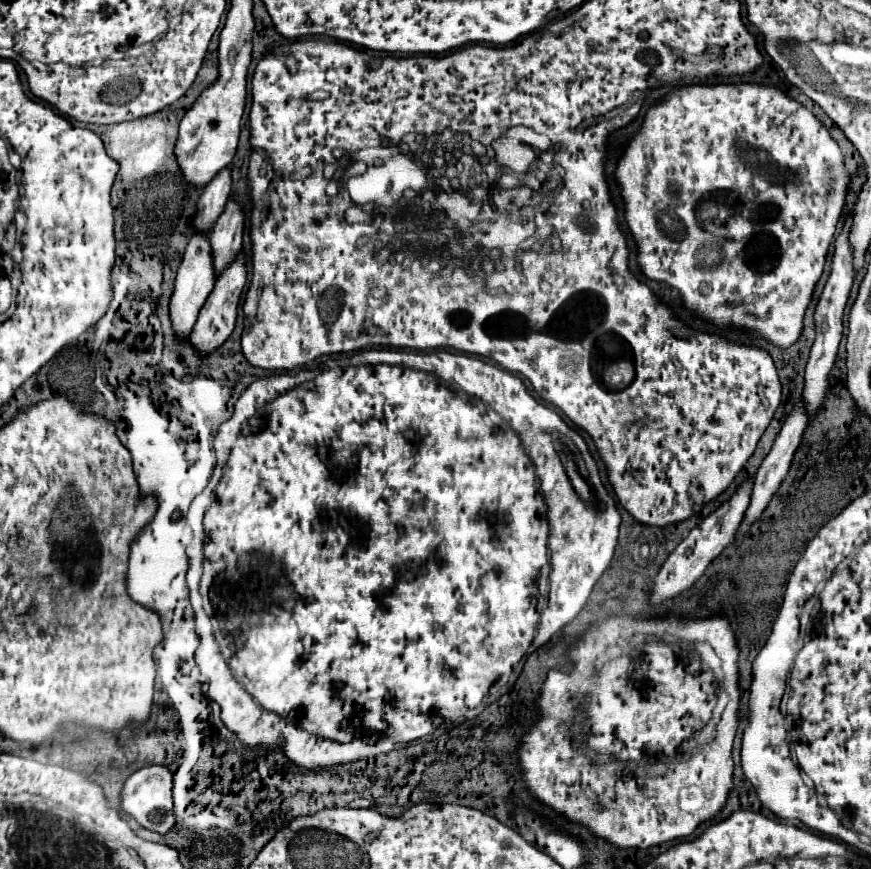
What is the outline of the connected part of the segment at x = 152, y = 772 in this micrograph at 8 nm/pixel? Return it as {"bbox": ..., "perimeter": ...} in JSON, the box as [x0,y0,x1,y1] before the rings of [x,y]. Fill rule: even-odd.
{"bbox":[120,766,176,834],"perimeter":[[[144,766],[136,772],[132,772],[120,792],[120,808],[124,814],[132,816],[142,828],[166,834],[176,818],[172,812],[172,772],[166,766]]]}

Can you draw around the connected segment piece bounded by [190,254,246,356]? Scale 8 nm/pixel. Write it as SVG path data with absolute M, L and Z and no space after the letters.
M240 254L240 256L220 274L220 278L216 280L214 290L210 292L206 304L202 306L200 316L198 316L198 322L196 322L194 330L192 330L190 344L192 344L192 348L194 348L200 356L208 356L208 354L214 352L216 348L220 348L220 346L228 340L228 336L232 334L234 324L236 324L238 300L240 300L240 294L242 294L244 284L246 284L246 260L244 260L244 256Z

